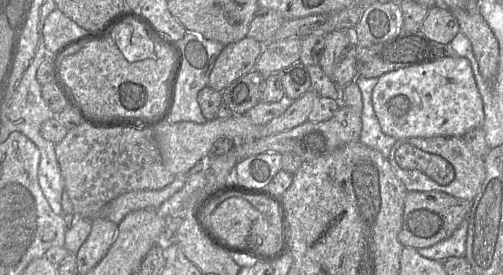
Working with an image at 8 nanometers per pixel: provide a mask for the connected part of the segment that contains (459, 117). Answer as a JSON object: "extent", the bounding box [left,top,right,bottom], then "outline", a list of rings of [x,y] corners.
{"extent":[372,56,485,139],"outline":[[[446,56],[381,75],[372,91],[372,103],[382,131],[396,139],[463,137],[469,130],[482,127],[485,120],[471,64],[459,56]]]}

